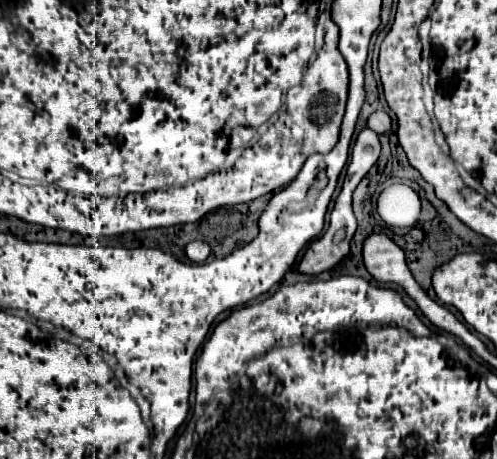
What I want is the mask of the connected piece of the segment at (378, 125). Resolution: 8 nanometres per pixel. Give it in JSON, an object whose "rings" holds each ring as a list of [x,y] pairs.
{"rings":[[[375,111],[369,115],[367,119],[367,127],[373,129],[377,135],[385,135],[391,131],[391,117],[385,113],[385,111]]]}

